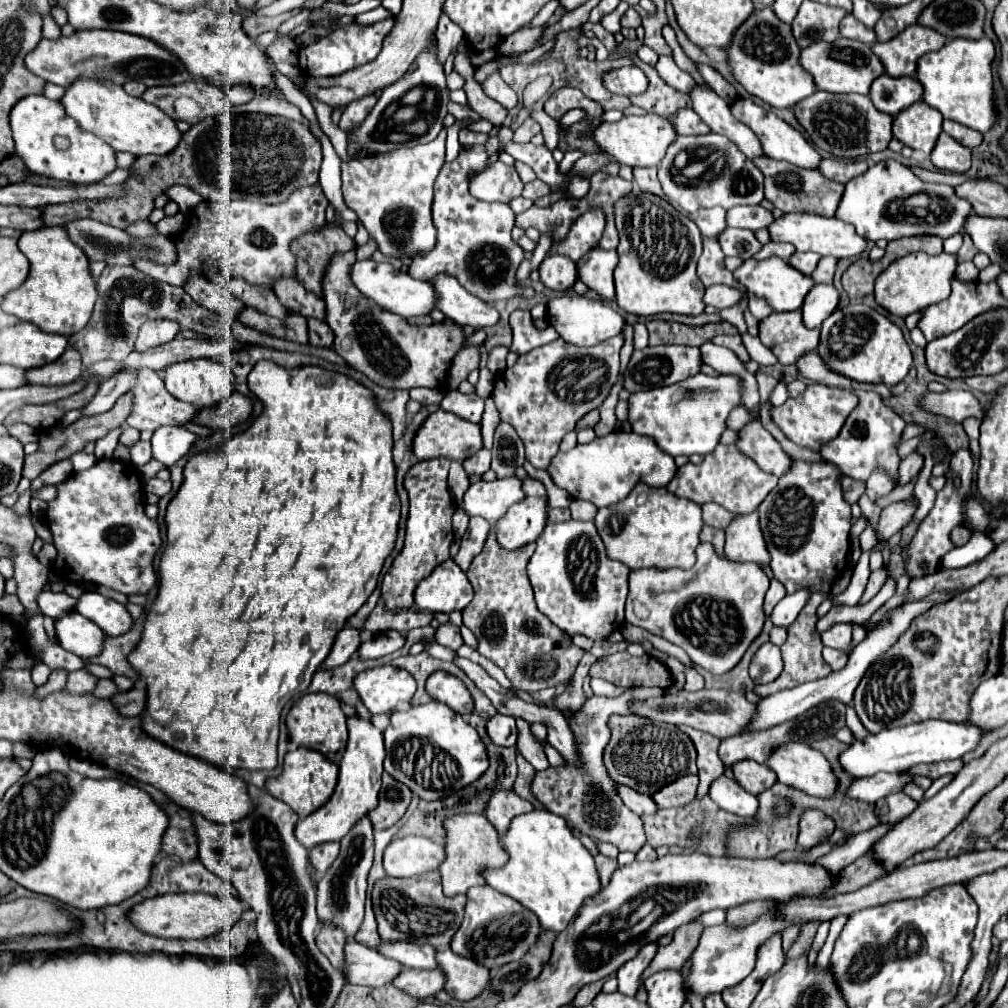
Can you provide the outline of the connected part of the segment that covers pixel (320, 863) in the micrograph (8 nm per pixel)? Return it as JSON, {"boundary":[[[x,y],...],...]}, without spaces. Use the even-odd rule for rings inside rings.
{"boundary":[[[327,842],[327,844],[315,846],[313,850],[309,850],[309,860],[313,868],[323,874],[335,862],[337,852],[339,852],[339,842]]]}

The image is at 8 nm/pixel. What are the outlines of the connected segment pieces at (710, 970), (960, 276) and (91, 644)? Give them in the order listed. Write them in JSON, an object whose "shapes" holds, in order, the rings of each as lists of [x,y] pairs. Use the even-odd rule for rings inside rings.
{"shapes":[[[[765,916],[745,928],[729,928],[725,924],[705,928],[699,938],[699,944],[691,956],[693,970],[691,970],[689,984],[693,986],[693,990],[697,994],[701,994],[705,998],[707,994],[723,992],[725,988],[741,982],[755,966],[755,952],[761,946],[761,942],[765,942],[769,936],[781,932],[785,926],[789,926],[785,920],[775,918],[775,916]]],[[[961,262],[957,266],[957,272],[955,272],[955,280],[959,282],[975,282],[979,276],[979,270],[975,268],[973,262]]],[[[69,612],[57,618],[55,632],[59,646],[77,654],[83,660],[101,654],[105,644],[105,632],[97,628],[95,622],[89,622],[85,616],[77,612]]]]}

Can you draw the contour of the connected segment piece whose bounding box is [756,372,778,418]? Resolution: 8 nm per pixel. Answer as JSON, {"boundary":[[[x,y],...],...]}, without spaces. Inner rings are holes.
{"boundary":[[[762,372],[756,373],[756,379],[758,382],[760,401],[763,405],[760,416],[769,416],[771,418],[769,413],[772,406],[769,404],[769,396],[778,382],[773,377]]]}

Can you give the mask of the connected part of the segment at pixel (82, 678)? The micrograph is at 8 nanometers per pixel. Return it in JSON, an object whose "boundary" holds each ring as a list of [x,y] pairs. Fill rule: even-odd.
{"boundary":[[[85,666],[81,670],[75,670],[75,672],[69,672],[69,678],[67,678],[67,686],[69,690],[73,690],[75,694],[85,694],[85,692],[91,692],[95,686],[97,686],[99,678],[93,676]]]}

